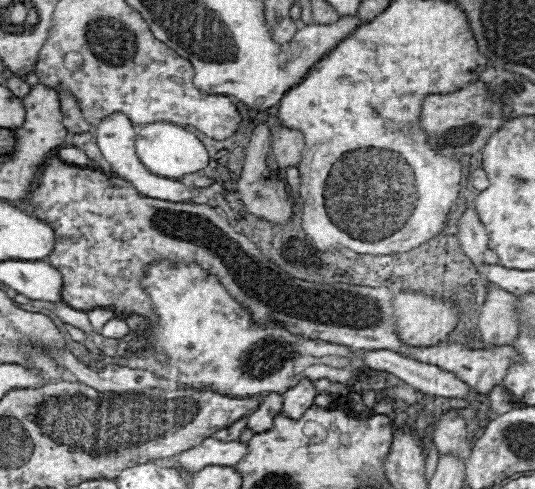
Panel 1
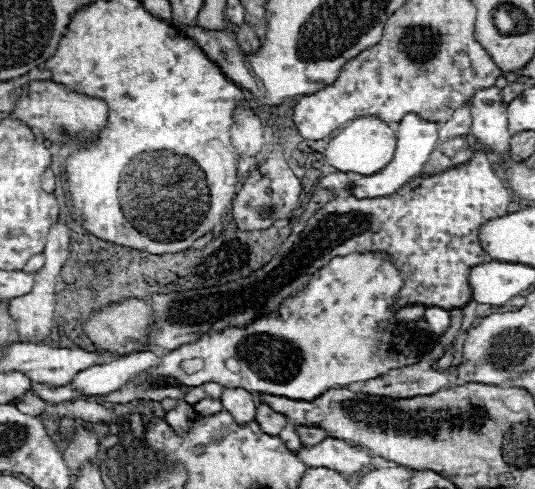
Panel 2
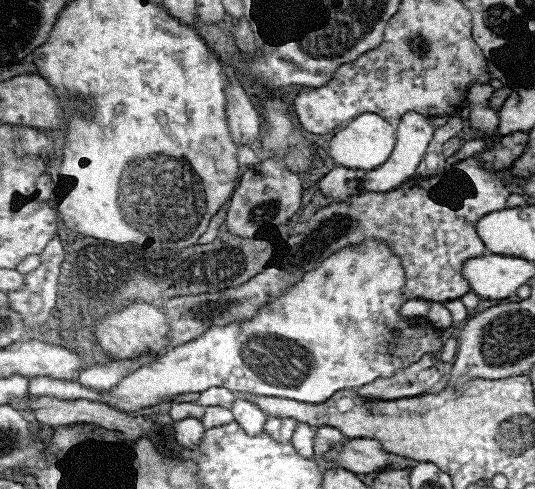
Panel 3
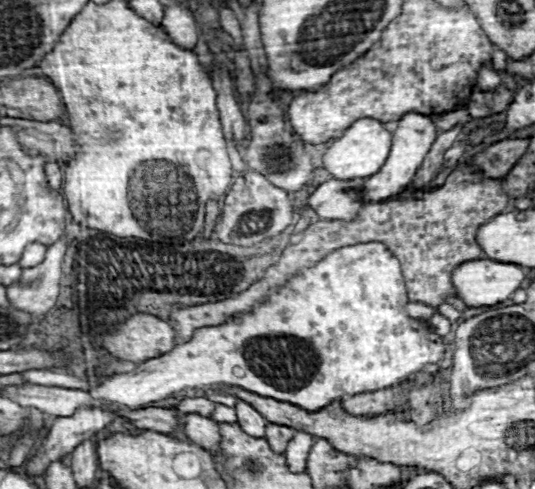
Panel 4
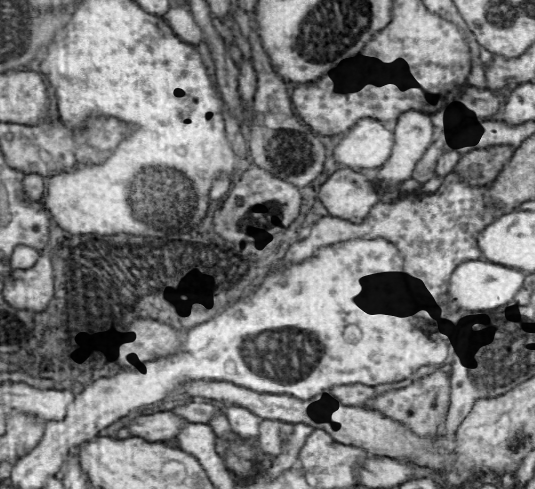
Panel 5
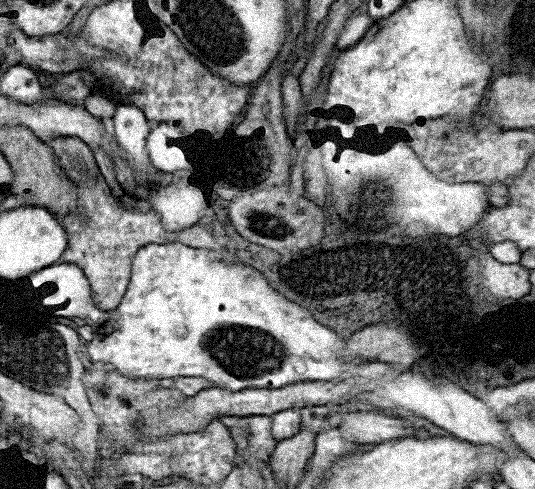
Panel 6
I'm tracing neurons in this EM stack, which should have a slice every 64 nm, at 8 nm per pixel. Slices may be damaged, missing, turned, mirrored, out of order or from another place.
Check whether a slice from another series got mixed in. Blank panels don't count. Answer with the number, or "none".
none

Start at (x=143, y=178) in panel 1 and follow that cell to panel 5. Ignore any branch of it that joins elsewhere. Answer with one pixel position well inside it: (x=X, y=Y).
(x=413, y=136)

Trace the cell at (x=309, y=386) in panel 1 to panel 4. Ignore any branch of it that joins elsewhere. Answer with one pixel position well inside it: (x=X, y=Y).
(x=251, y=422)

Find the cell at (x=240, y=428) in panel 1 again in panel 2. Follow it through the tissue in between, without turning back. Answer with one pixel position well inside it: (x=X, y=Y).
(x=309, y=436)

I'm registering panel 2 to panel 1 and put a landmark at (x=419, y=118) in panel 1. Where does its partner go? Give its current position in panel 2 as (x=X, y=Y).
(x=115, y=118)

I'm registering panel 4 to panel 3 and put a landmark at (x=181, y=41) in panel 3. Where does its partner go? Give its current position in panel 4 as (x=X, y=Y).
(x=181, y=61)

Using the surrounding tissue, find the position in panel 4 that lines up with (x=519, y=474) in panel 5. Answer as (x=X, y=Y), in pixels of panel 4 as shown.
(x=523, y=468)

